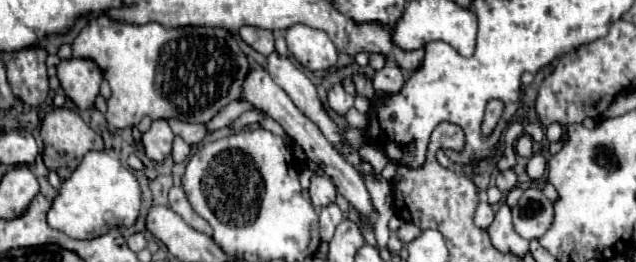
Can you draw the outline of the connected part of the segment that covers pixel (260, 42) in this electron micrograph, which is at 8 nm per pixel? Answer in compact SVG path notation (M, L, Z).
M241 27L239 35L241 35L241 39L247 45L251 45L261 55L269 55L269 53L275 51L275 47L273 47L273 33L271 31L257 29L257 27Z

